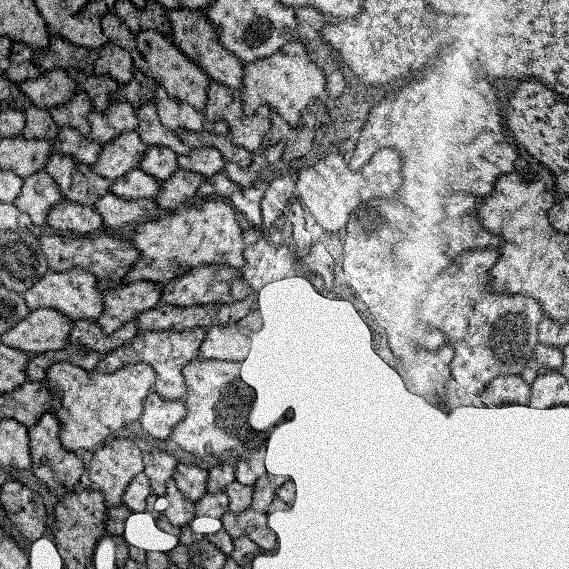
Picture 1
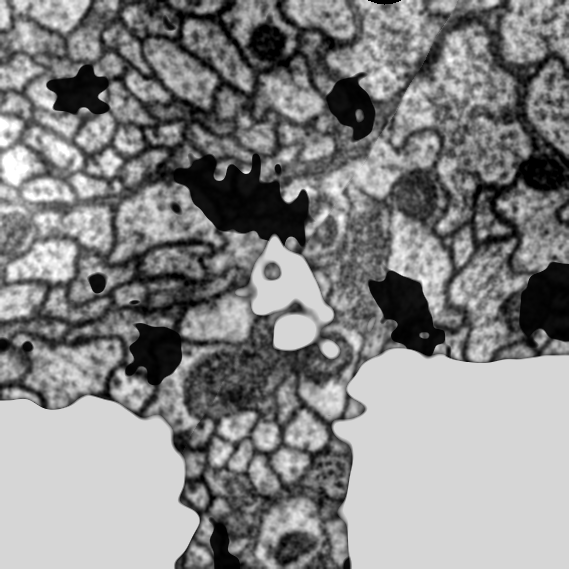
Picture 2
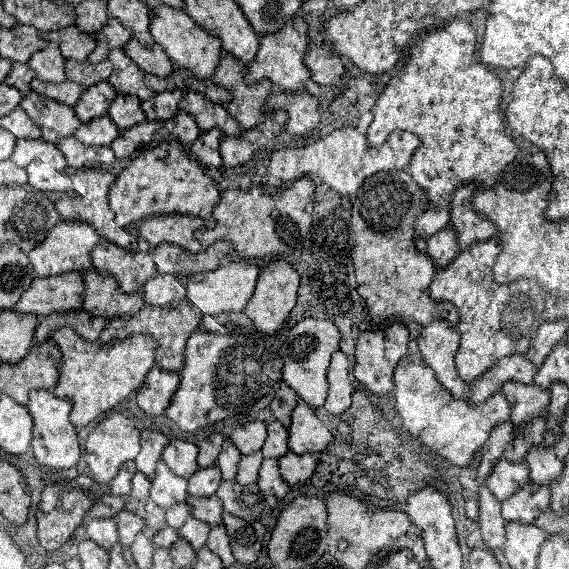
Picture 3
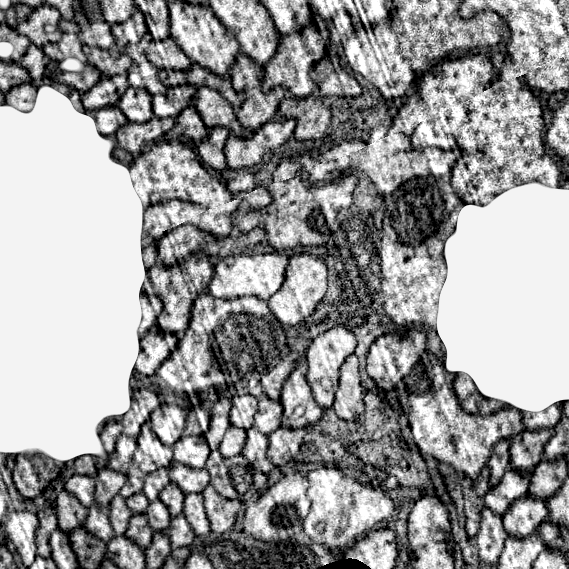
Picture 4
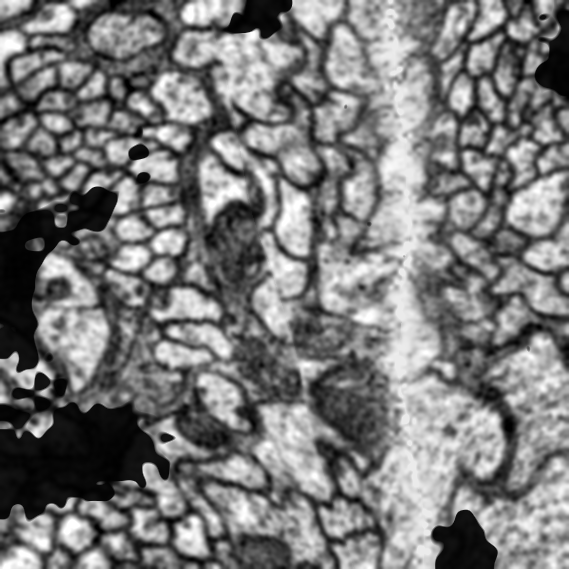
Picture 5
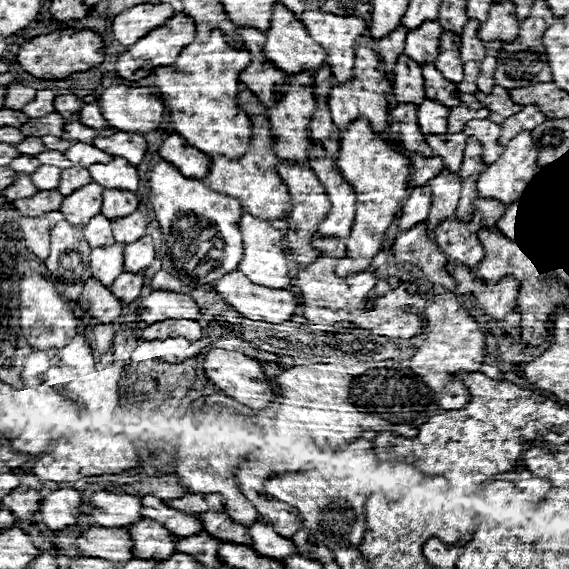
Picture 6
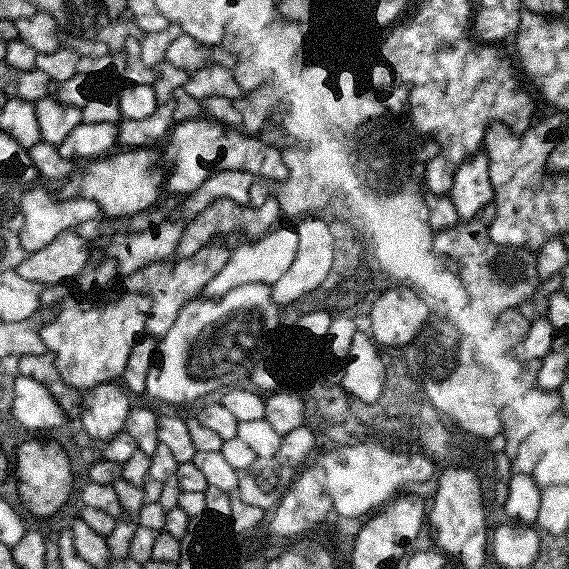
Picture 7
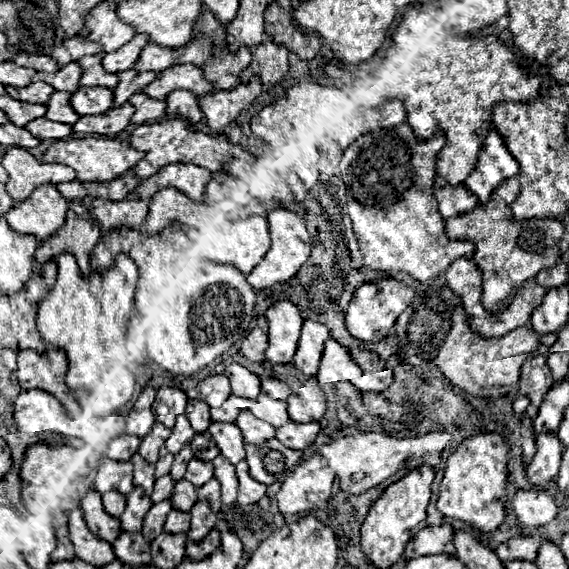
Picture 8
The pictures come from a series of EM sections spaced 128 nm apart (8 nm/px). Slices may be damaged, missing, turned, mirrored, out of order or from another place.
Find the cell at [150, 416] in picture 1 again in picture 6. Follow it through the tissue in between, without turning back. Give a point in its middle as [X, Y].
[190, 163]

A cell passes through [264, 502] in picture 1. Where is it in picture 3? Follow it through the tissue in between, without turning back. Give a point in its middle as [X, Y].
[248, 472]

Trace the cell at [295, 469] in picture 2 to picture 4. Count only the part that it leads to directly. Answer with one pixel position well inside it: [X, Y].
[285, 444]

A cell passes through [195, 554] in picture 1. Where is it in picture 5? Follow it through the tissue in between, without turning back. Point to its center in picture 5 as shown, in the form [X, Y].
[73, 180]

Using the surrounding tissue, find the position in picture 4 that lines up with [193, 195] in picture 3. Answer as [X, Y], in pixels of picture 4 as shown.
[195, 202]

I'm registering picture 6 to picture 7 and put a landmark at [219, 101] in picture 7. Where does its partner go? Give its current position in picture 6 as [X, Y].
[433, 198]

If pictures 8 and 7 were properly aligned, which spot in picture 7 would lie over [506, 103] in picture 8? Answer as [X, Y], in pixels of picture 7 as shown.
[504, 116]

